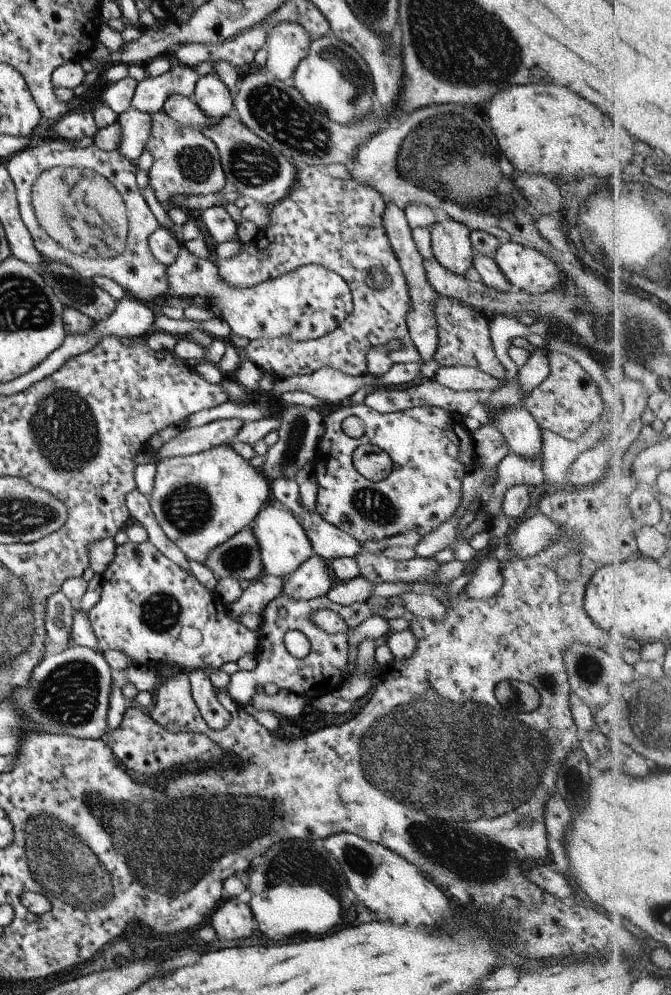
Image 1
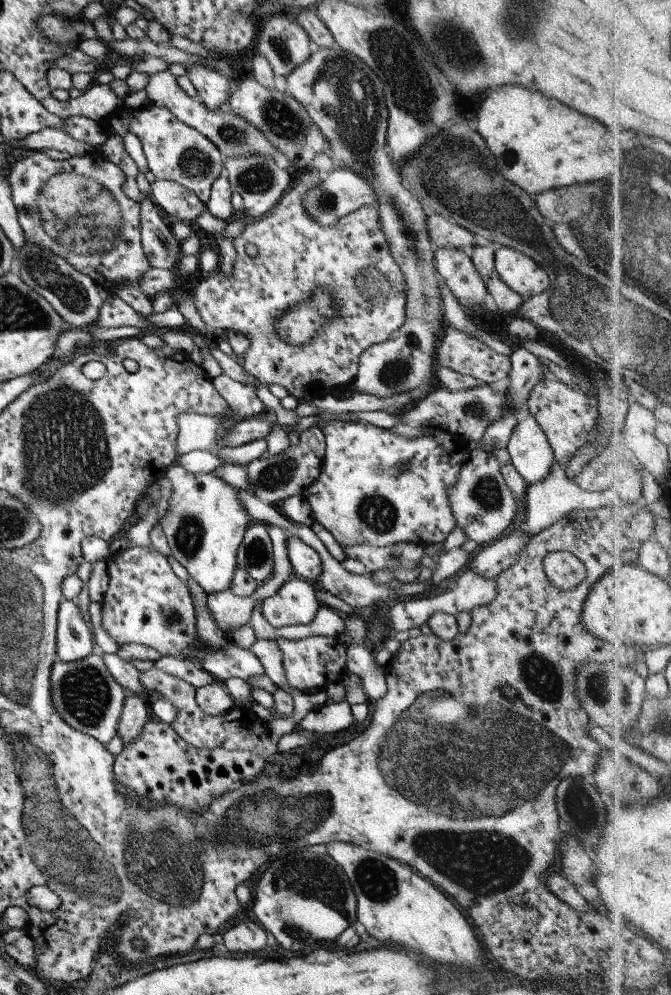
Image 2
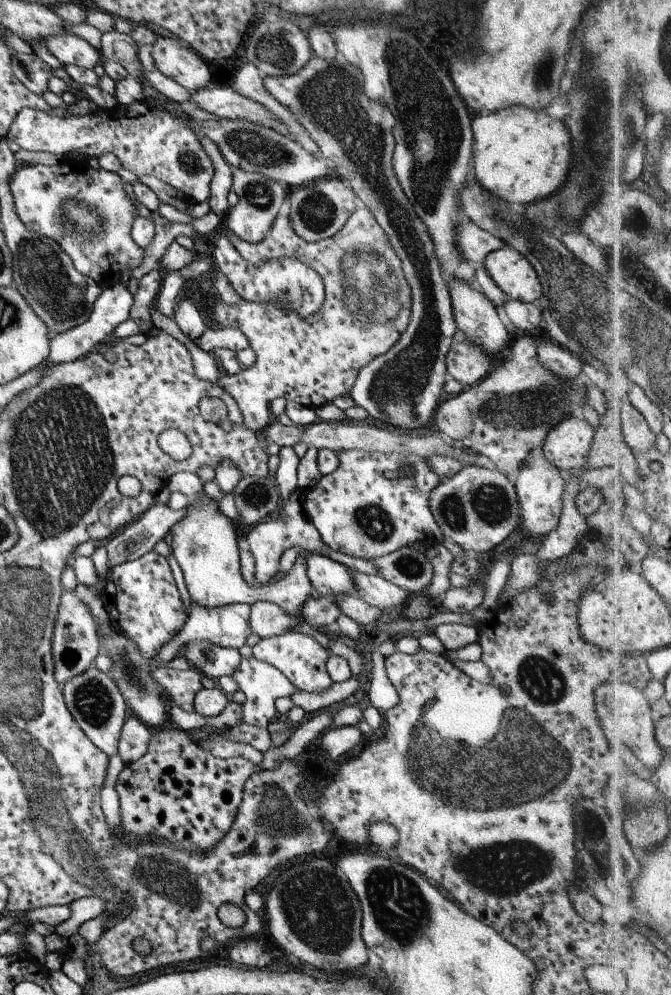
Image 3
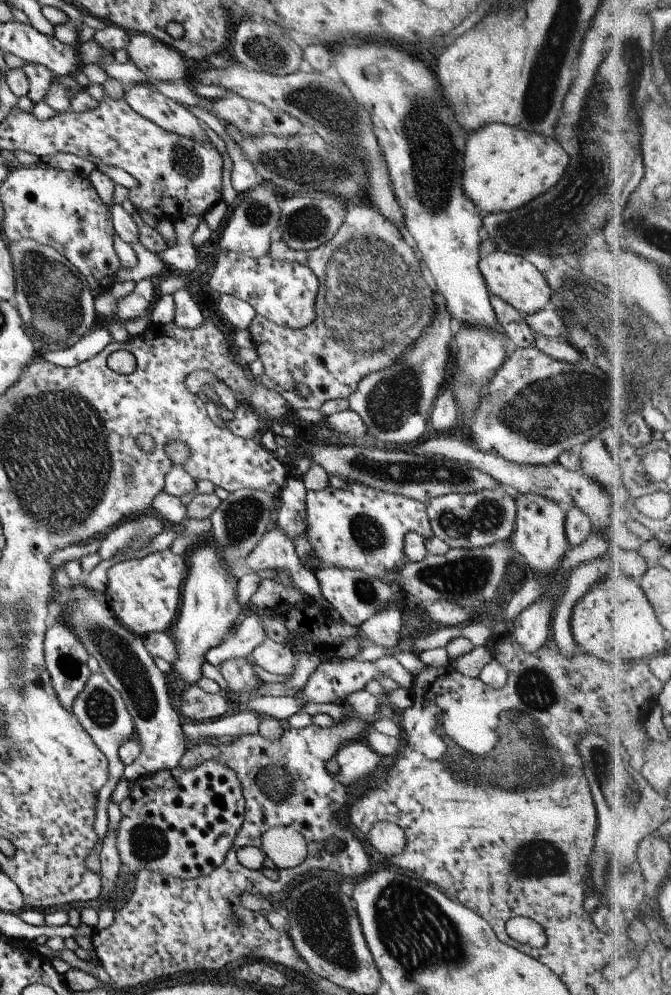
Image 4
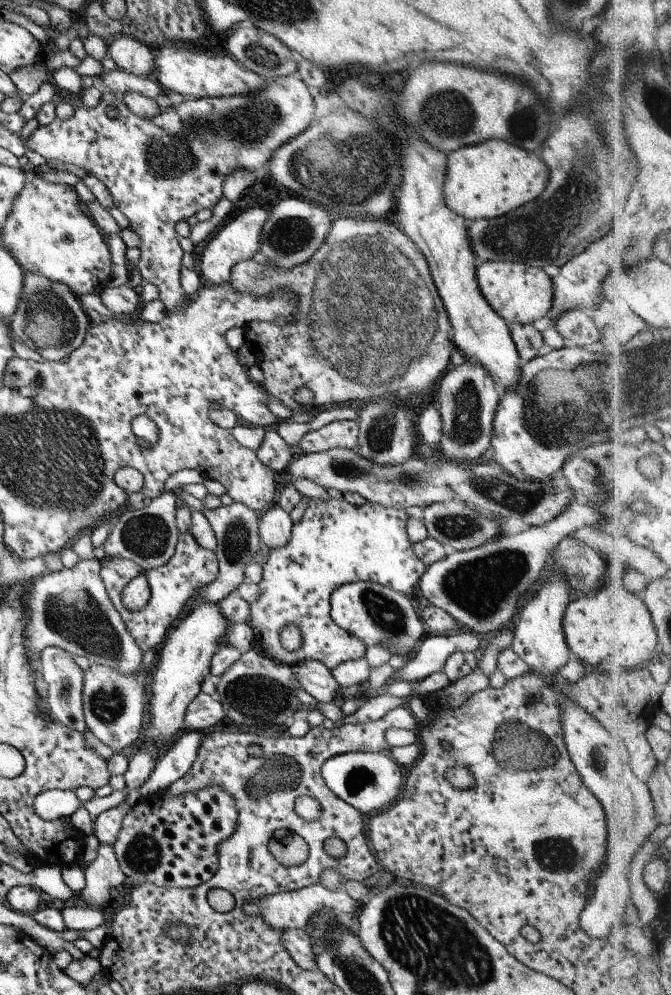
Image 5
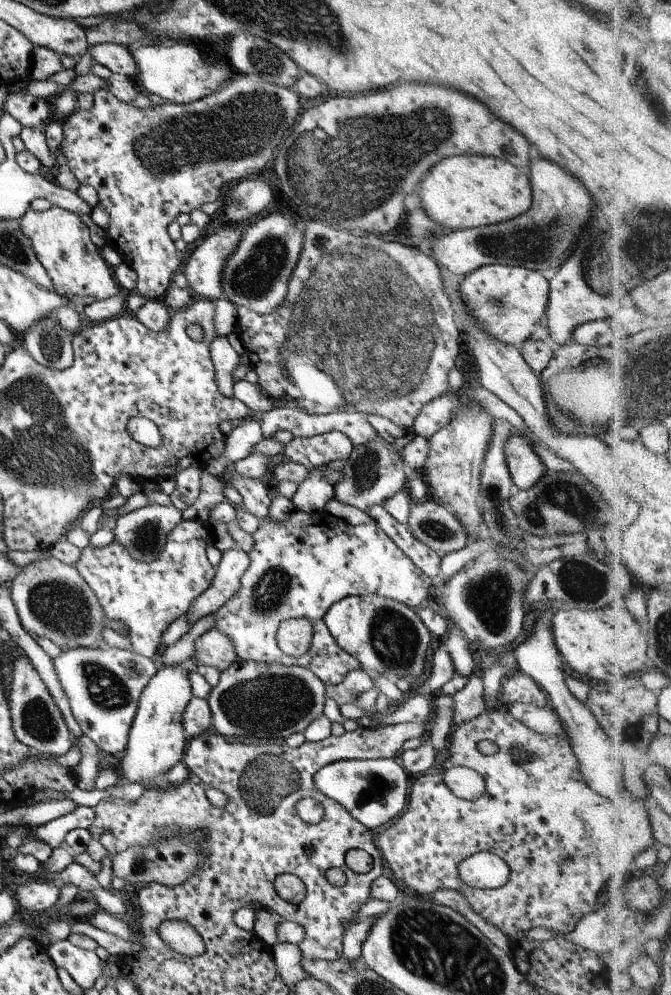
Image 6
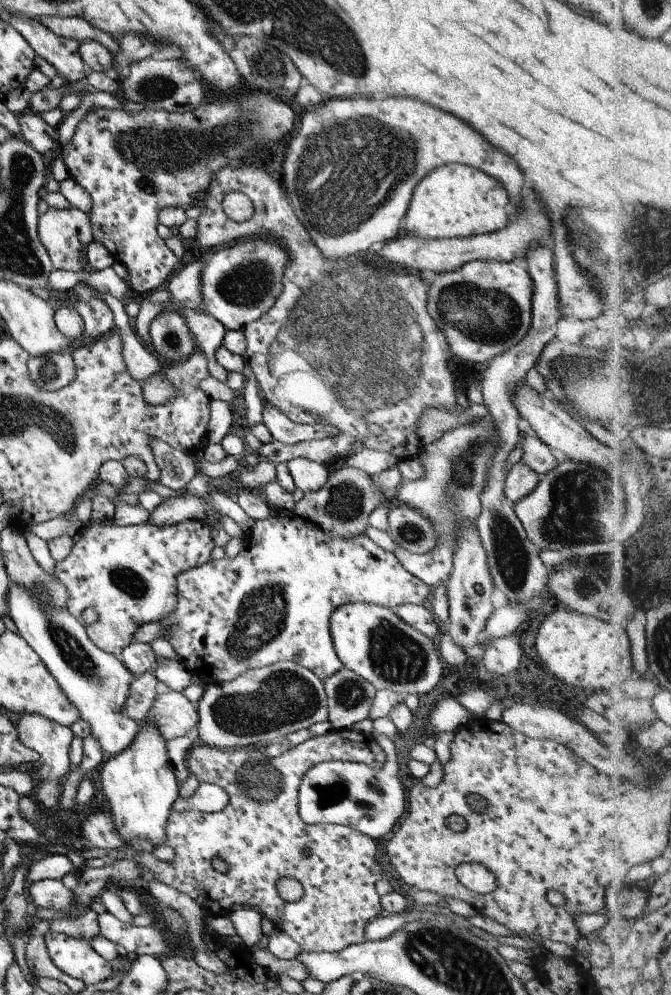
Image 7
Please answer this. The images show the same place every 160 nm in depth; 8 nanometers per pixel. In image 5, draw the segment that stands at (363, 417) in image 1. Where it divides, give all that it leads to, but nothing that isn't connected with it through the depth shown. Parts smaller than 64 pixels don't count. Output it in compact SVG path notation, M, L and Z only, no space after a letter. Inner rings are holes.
M307 498L308 503L301 520L292 524L287 544L281 548L269 549L266 562L262 566L262 577L257 584L261 595L257 602L249 605L250 620L247 624L254 630L255 645L259 652L279 664L290 665L295 661L311 659L322 662L329 670L344 660L363 657L366 644L355 635L340 629L330 617L328 603L331 591L340 584L355 581L373 581L389 587L409 597L416 593L416 584L424 573L424 564L415 556L409 542L405 525L408 514L405 509L384 507L371 501L351 505L342 498ZM287 625L295 625L300 630L302 645L294 651L285 650L280 643L279 633Z

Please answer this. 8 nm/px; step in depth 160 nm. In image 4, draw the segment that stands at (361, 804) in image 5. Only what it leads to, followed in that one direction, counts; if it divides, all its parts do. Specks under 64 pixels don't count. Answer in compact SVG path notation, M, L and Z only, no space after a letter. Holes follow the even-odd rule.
M349 741L349 744L338 748L334 757L338 766L338 773L334 778L345 788L349 784L355 784L357 780L369 778L381 764L380 756L363 742Z

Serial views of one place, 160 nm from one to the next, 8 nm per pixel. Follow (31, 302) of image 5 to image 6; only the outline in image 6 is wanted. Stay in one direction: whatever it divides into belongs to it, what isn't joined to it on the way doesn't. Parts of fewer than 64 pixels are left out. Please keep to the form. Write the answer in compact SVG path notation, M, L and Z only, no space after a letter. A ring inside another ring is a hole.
M54 313L47 314L18 337L21 346L41 366L61 370L72 363L71 339L74 335L59 326Z

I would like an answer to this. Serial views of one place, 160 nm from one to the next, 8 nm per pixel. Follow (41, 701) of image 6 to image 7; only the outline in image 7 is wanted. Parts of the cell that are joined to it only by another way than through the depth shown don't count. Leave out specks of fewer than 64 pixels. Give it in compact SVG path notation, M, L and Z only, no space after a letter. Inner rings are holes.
M21 713L15 728L18 739L35 753L39 764L36 770L38 785L33 792L34 802L45 808L51 808L59 800L61 784L71 770L67 752L69 743L74 737L73 732L71 728L58 725L37 713Z

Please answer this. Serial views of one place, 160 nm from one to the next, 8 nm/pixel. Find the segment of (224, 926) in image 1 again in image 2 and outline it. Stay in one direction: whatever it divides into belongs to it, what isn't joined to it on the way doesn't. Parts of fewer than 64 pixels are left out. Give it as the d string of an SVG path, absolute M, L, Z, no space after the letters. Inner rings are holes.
M241 920L231 927L223 934L221 934L223 946L229 952L241 952L241 954L249 954L255 952L259 948L265 946L267 934L263 928L260 928L255 922L251 920Z

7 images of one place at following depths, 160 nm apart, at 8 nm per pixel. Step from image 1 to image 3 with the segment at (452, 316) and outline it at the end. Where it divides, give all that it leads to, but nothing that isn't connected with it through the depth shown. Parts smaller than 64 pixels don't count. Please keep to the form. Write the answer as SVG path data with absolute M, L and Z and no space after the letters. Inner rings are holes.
M457 342L445 354L445 371L453 380L468 388L491 372L493 367L488 355L480 346L471 342Z

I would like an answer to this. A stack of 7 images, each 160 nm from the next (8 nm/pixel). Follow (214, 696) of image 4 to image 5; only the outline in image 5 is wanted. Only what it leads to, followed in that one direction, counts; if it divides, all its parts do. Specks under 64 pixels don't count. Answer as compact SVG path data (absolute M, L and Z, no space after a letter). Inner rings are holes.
M200 690L186 706L183 726L185 730L207 732L223 725L225 716L218 699Z

